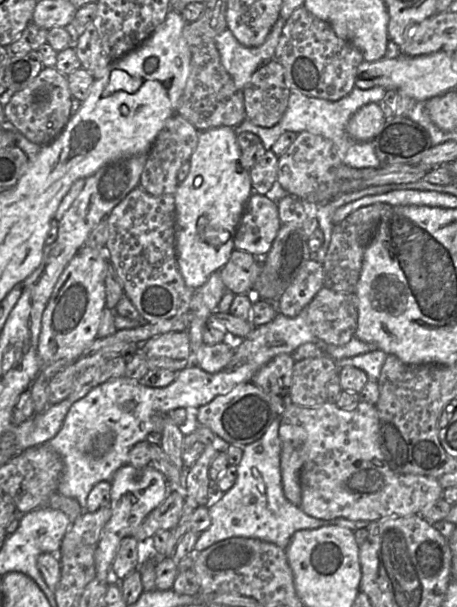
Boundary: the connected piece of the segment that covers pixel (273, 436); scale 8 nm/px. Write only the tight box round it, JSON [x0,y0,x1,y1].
[193,417,370,553]

